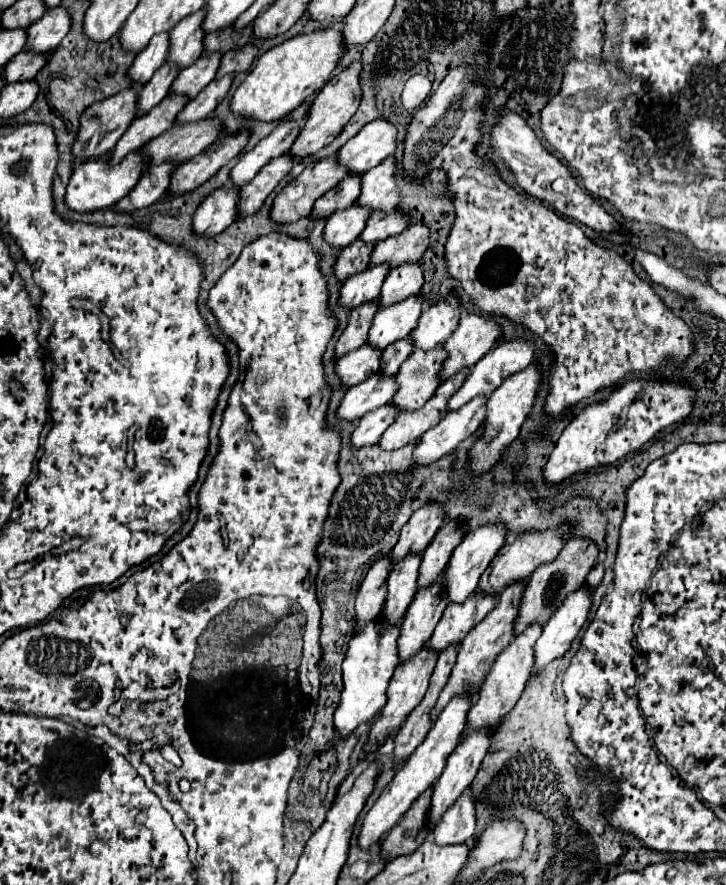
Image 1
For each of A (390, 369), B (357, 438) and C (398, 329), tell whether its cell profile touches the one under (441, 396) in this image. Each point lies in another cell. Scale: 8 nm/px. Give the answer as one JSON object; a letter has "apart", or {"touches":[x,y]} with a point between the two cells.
{"A":"apart","B":{"touches":[386,427]},"C":"apart"}

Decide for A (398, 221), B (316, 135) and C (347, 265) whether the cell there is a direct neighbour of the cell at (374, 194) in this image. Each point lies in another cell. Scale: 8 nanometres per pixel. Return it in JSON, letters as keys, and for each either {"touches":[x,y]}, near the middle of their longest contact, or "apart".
{"A":{"touches":[383,211]},"B":"apart","C":"apart"}

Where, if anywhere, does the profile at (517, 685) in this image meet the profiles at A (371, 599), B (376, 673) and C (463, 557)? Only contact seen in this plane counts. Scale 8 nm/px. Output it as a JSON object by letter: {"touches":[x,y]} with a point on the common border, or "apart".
{"A":"apart","B":"apart","C":"apart"}

